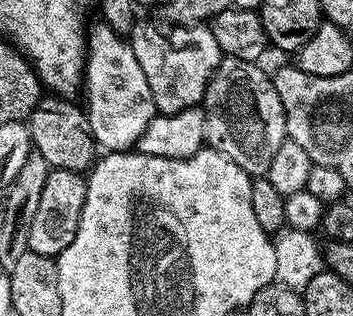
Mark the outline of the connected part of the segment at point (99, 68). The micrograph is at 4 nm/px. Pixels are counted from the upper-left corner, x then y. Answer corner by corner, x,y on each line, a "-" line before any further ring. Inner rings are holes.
97,23
90,24
87,29
87,48
85,51
85,76
83,78
83,97
85,93
85,101
83,100
83,112
89,120
91,127
91,135
97,140
98,146
105,151
129,151
140,142
143,131
147,131
147,127
151,123
151,119
158,116
157,108
155,107
155,99
151,95
151,87
147,84
147,75
143,75
143,67
139,67
139,59
135,59
135,51
133,46
129,44
124,36
116,33
109,25

